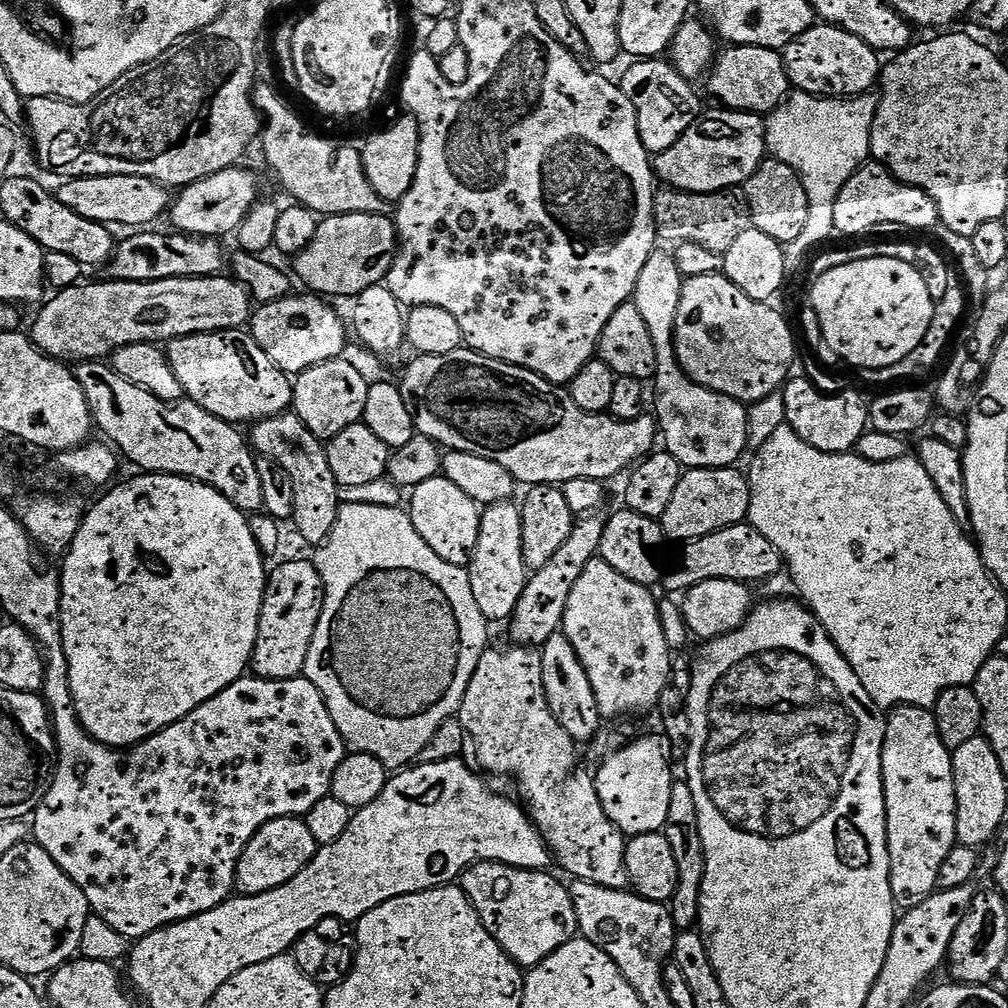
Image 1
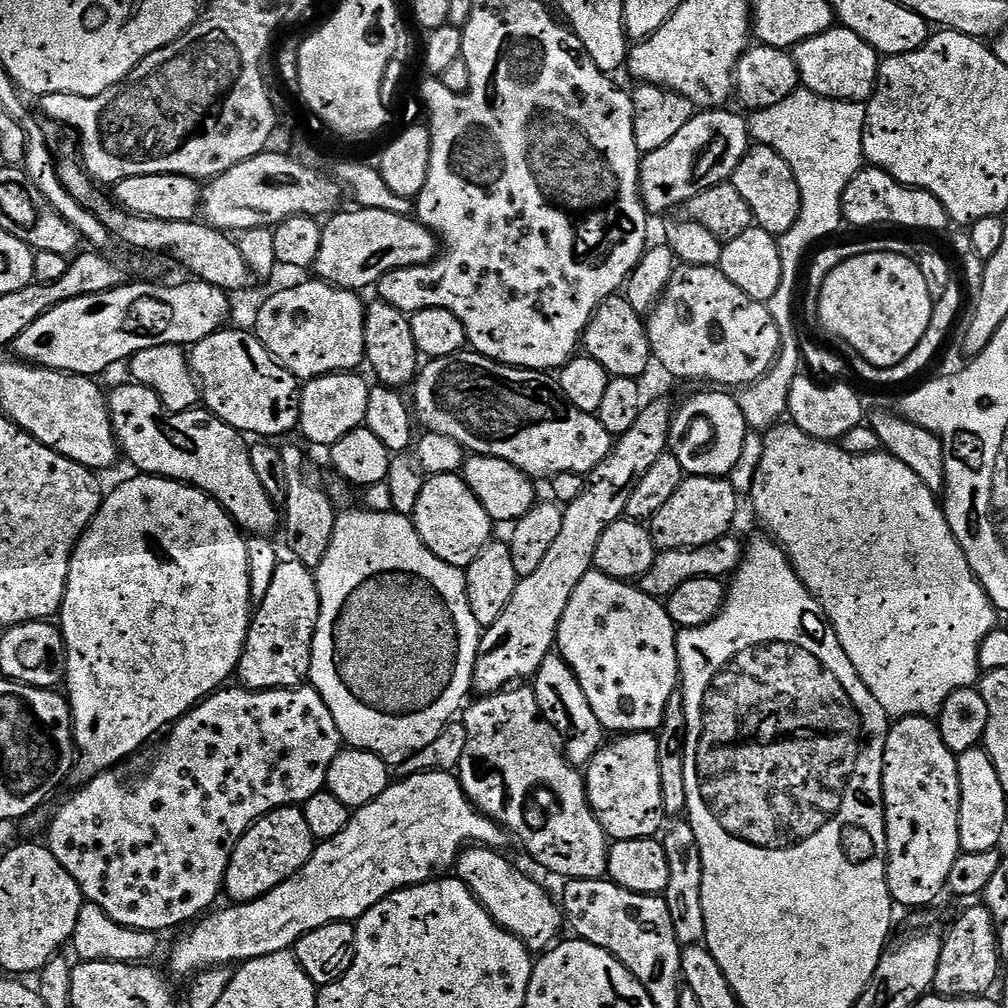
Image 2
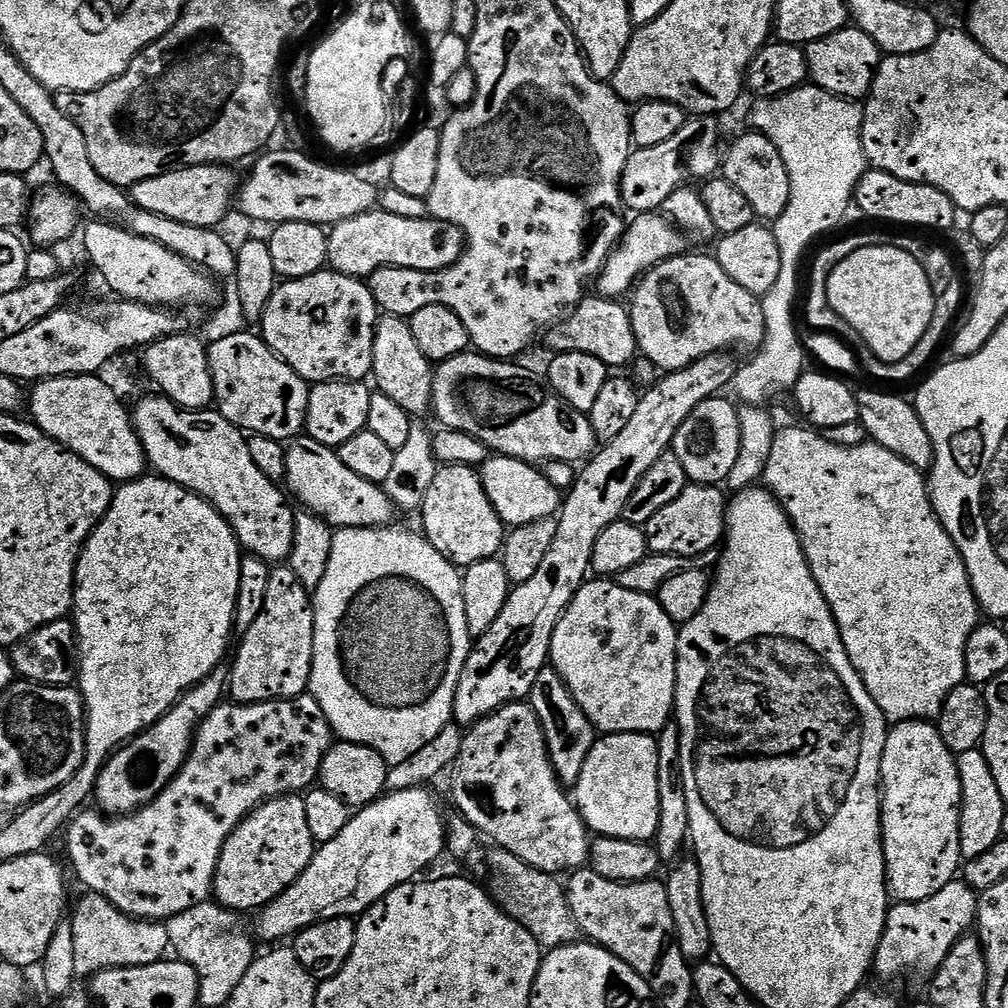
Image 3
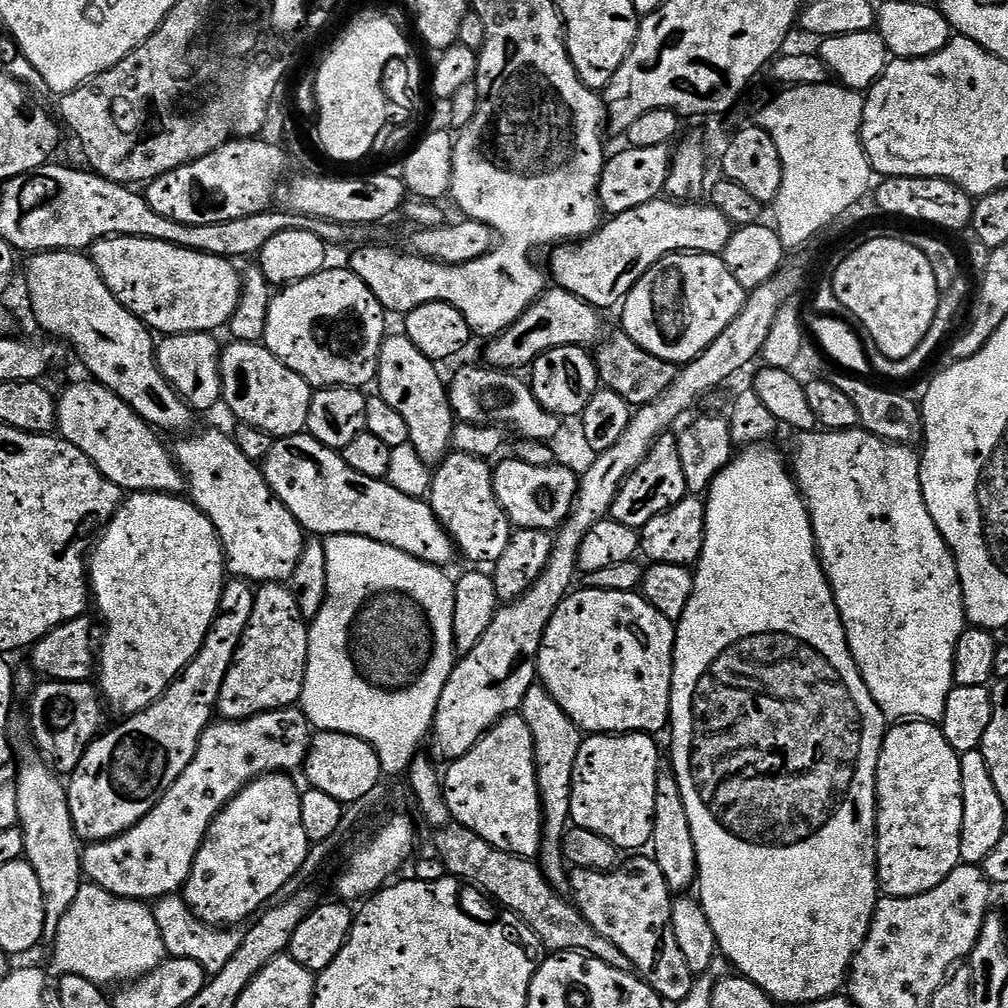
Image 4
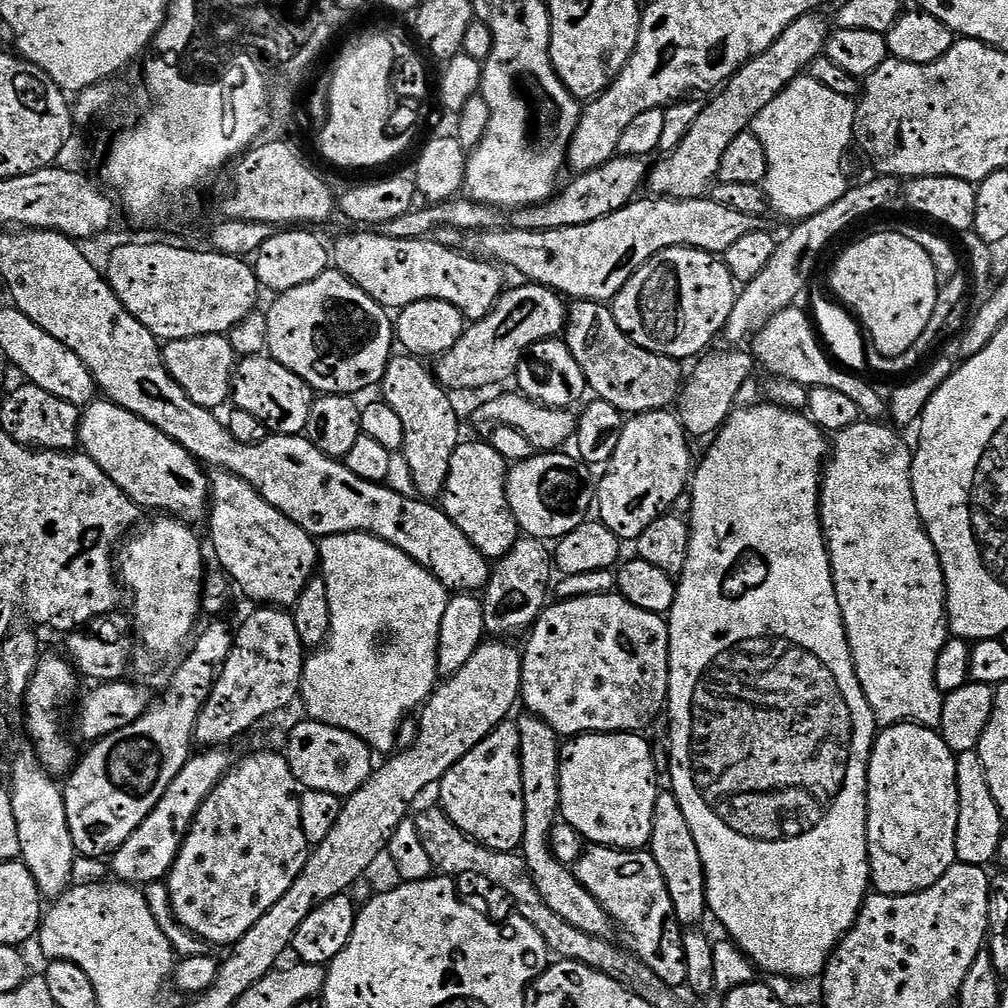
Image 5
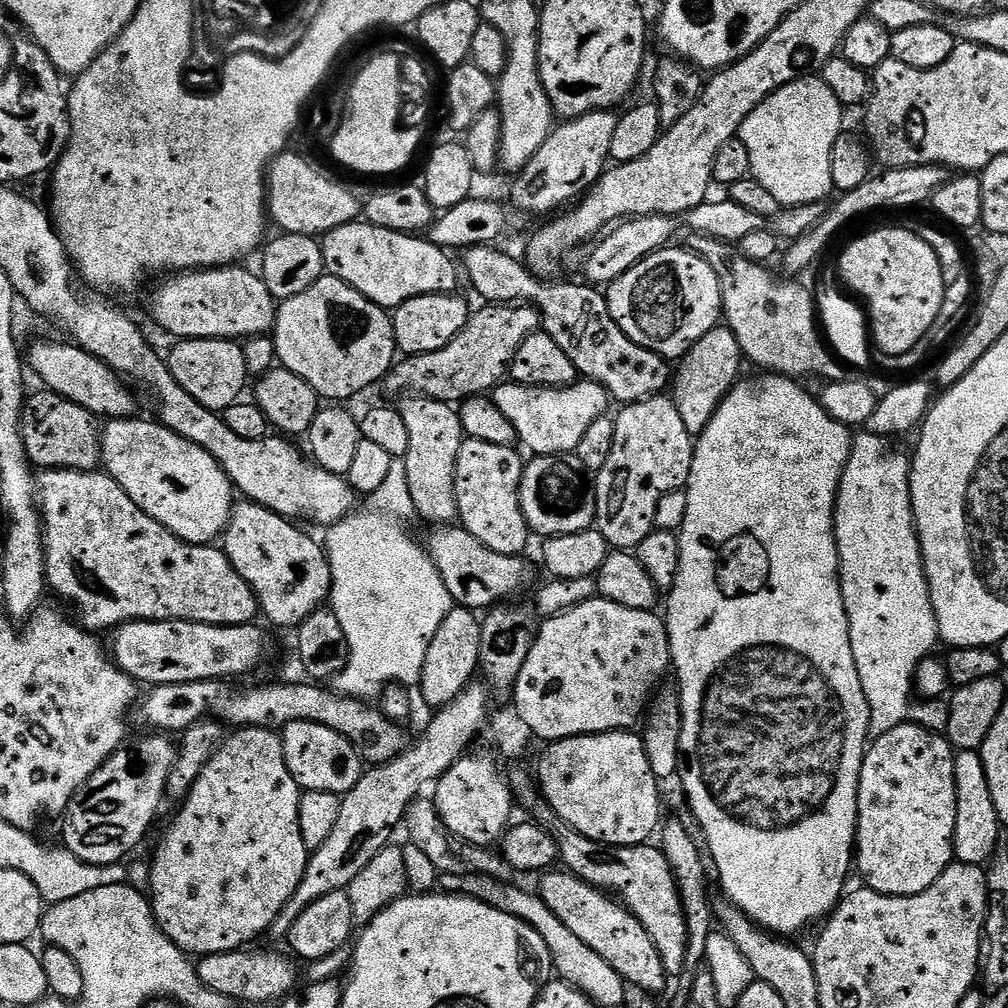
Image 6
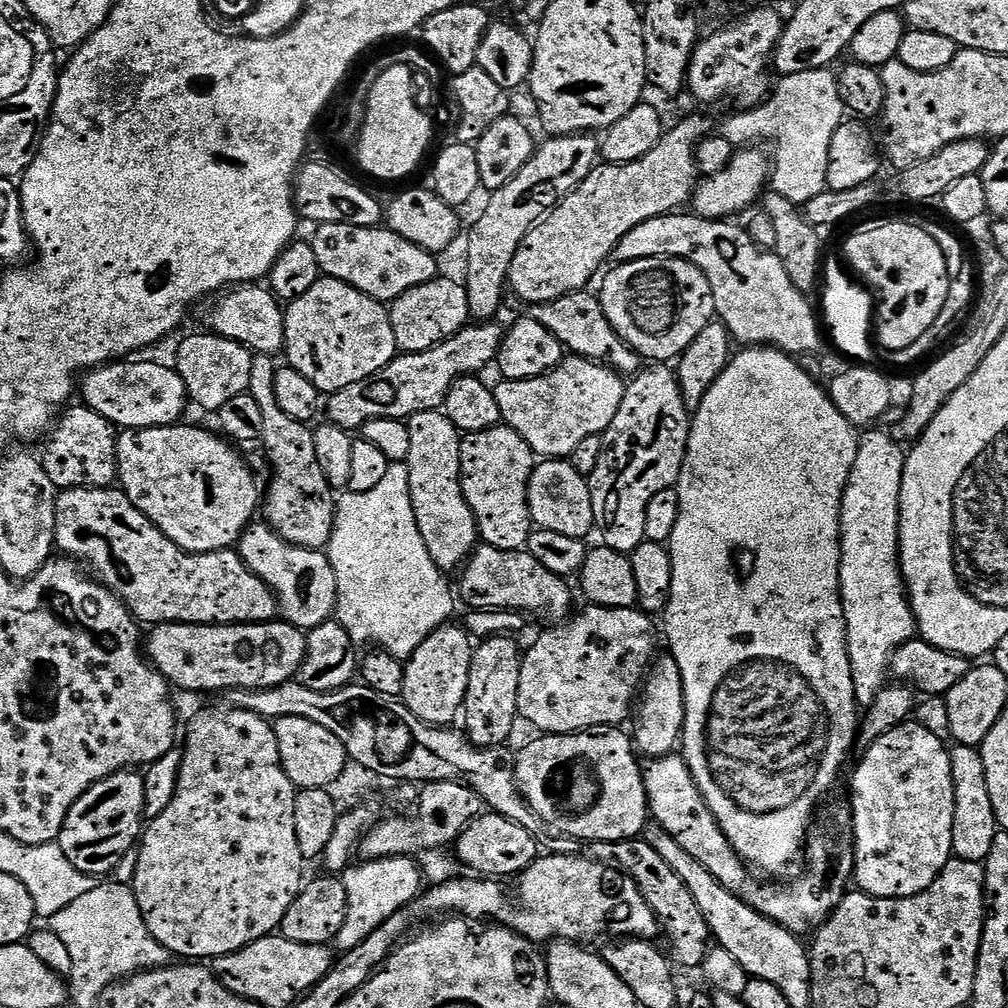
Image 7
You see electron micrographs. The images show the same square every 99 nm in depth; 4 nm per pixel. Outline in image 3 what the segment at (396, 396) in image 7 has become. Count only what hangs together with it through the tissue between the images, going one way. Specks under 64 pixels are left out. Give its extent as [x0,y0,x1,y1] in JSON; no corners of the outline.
[551,294,638,369]

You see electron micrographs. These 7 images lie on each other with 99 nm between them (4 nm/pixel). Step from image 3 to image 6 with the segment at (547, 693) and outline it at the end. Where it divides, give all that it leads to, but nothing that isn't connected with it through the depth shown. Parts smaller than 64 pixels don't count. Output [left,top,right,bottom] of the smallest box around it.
[538,870,666,994]

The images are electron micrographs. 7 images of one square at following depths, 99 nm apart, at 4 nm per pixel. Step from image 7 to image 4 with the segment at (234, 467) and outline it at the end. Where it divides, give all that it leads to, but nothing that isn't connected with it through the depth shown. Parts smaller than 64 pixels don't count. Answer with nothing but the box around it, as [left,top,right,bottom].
[56,378,186,494]

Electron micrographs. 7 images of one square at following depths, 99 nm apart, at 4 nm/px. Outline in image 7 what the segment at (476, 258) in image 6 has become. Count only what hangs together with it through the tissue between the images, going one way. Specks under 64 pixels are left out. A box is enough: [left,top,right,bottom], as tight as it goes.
[528,291,641,376]

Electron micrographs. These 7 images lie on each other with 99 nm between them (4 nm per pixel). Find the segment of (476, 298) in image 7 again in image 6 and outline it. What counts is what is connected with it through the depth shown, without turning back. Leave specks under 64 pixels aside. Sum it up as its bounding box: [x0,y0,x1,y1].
[511,110,617,214]

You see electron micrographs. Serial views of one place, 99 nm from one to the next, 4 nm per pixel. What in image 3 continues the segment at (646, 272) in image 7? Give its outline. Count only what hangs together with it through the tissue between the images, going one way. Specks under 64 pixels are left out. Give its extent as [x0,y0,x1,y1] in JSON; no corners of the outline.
[630,254,763,373]

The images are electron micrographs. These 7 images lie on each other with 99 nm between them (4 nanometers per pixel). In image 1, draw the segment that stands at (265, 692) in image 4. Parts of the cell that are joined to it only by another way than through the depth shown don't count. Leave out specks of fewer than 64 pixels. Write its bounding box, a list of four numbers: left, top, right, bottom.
[251,560,324,680]

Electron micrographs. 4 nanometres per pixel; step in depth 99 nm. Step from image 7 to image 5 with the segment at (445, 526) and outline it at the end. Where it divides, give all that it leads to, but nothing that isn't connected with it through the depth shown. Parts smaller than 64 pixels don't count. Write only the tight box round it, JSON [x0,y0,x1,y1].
[382,355,462,502]

